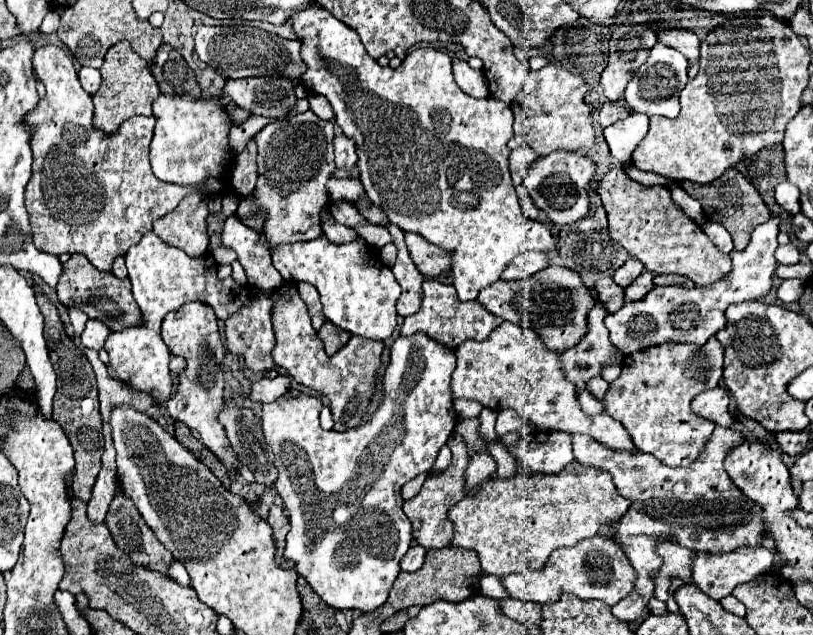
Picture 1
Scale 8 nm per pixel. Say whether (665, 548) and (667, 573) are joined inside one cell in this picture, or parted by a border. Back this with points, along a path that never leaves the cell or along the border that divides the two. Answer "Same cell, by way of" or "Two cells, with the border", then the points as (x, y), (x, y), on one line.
Same cell, by way of (670, 561)

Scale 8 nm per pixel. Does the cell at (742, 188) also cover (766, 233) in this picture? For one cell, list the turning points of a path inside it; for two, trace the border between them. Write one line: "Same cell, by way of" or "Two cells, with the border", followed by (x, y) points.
Two cells, with the border (734, 249), (745, 249), (748, 246), (748, 243), (750, 242), (752, 231), (758, 225), (761, 225), (762, 223), (769, 221), (772, 217)

